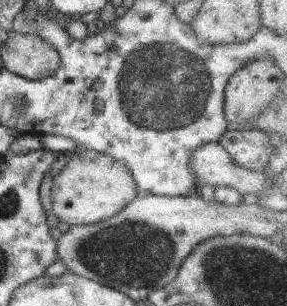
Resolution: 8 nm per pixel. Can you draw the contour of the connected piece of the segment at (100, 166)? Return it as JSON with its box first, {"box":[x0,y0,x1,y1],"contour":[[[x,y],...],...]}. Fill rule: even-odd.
{"box":[51,148,140,226],"contour":[[[78,148],[67,155],[68,163],[54,176],[51,198],[54,215],[70,226],[104,221],[120,213],[120,209],[124,209],[132,199],[140,195],[134,176],[124,161],[117,161],[112,156],[83,148]]]}

